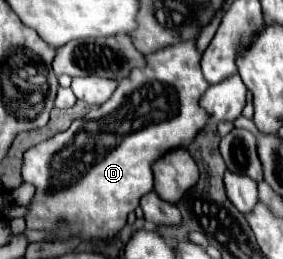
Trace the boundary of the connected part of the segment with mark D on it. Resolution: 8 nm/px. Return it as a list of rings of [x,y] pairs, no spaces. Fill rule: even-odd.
[[[196,37],[160,47],[146,55],[144,67],[132,69],[130,75],[120,81],[114,95],[102,107],[90,111],[84,119],[76,119],[66,131],[56,133],[52,139],[30,147],[24,153],[22,179],[34,185],[36,193],[28,205],[26,227],[52,231],[58,235],[58,241],[68,241],[72,237],[114,237],[126,225],[128,213],[132,213],[140,205],[140,199],[154,189],[152,165],[156,159],[194,141],[210,121],[210,115],[198,103],[210,87],[200,71],[200,57],[202,53],[196,47]]]

